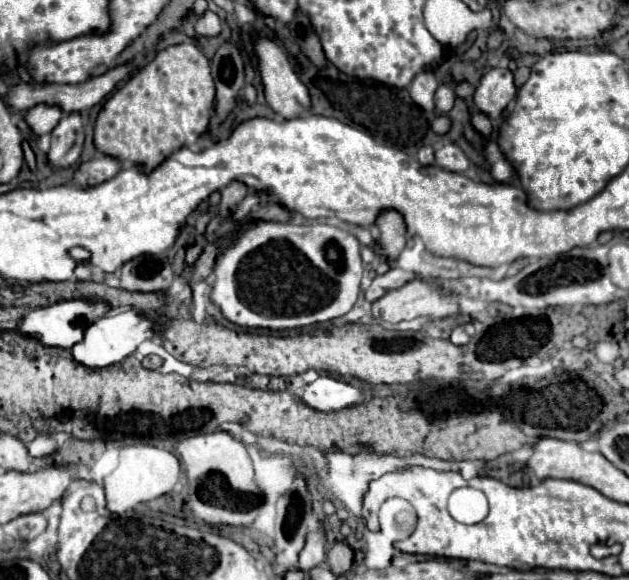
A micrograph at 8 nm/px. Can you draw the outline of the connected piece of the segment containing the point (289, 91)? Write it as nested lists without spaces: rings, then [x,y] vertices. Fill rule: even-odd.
[[[253,35],[255,39],[255,51],[259,57],[259,71],[263,77],[263,85],[265,85],[265,97],[269,107],[281,117],[281,119],[295,119],[299,115],[309,113],[311,107],[311,95],[309,89],[301,83],[301,79],[297,77],[297,73],[293,71],[287,55],[283,53],[283,49],[277,43],[271,43],[269,39],[261,37],[261,35]]]

